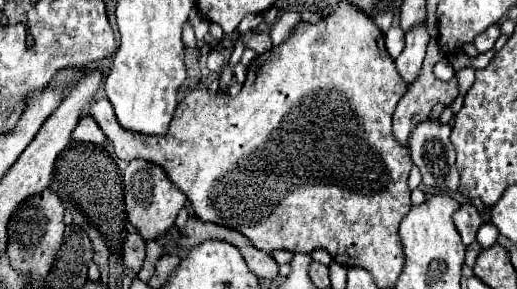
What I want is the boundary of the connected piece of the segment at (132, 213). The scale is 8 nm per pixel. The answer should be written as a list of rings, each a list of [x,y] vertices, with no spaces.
[[[131,160],[125,174],[123,174],[123,184],[125,184],[123,190],[125,190],[127,220],[131,222],[131,226],[137,228],[137,232],[145,244],[149,240],[163,236],[175,224],[179,210],[187,202],[187,196],[167,178],[167,174],[159,166],[155,166],[151,162]]]

